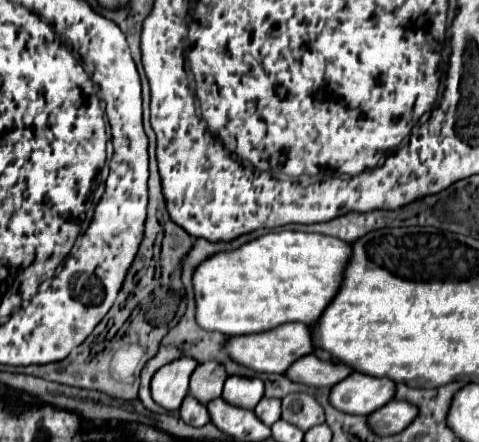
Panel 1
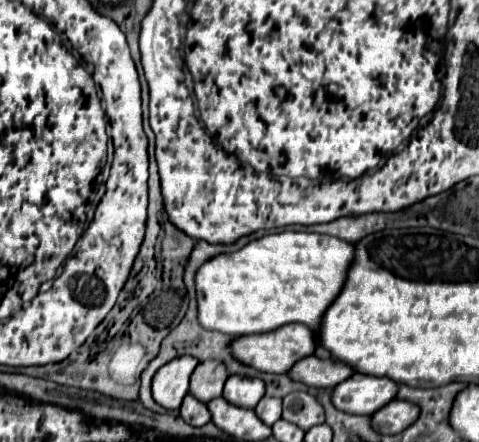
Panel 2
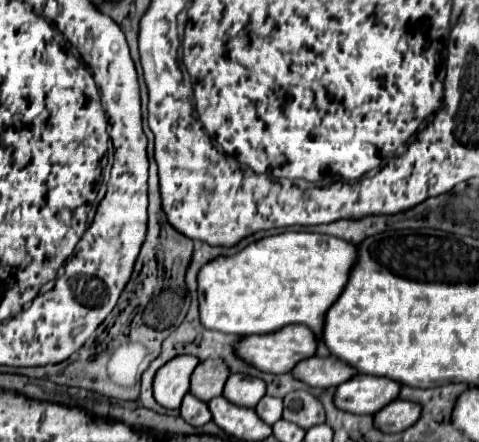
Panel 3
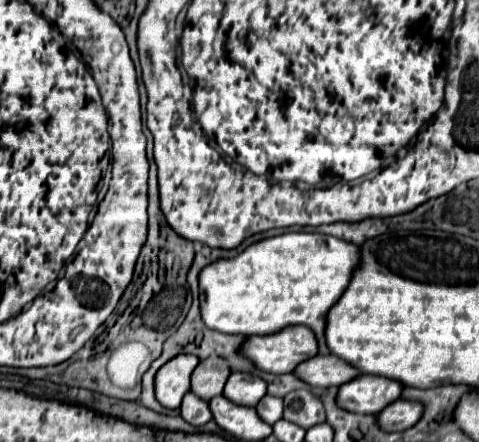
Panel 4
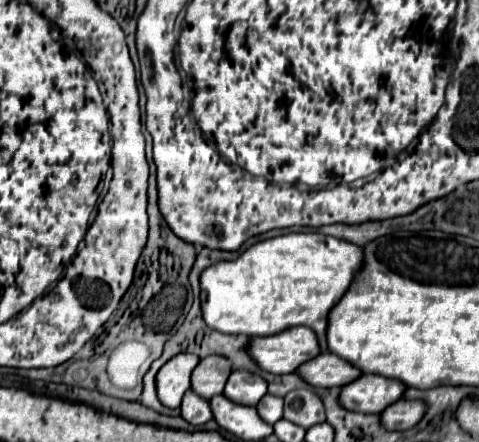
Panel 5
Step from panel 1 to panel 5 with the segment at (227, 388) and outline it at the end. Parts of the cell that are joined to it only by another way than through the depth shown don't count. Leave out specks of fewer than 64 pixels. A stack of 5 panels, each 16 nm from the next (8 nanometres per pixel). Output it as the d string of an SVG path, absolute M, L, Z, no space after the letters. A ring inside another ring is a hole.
M234 370L226 382L224 396L228 396L236 404L256 406L260 398L266 394L268 384L262 376L252 374L248 370Z

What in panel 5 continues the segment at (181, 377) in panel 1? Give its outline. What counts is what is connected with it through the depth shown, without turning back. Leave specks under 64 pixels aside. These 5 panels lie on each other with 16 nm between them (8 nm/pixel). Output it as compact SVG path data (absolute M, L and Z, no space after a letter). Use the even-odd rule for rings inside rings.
M180 354L168 360L158 376L156 376L156 388L158 388L158 398L164 406L168 408L178 408L182 402L184 392L190 388L190 374L198 364L198 356L192 354Z

